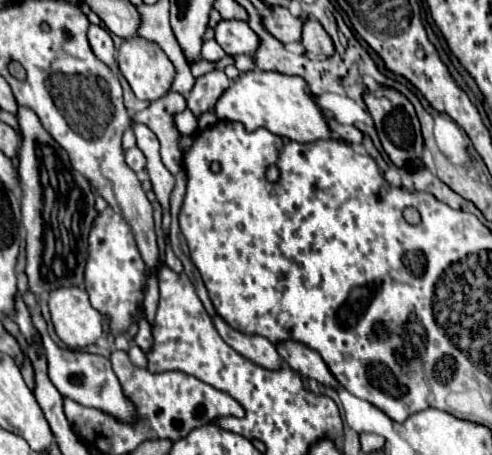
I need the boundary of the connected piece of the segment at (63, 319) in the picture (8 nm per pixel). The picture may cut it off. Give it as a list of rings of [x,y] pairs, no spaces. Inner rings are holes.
[[[57,288],[49,296],[51,322],[57,336],[69,348],[85,348],[95,344],[103,334],[101,314],[91,306],[83,288]]]

